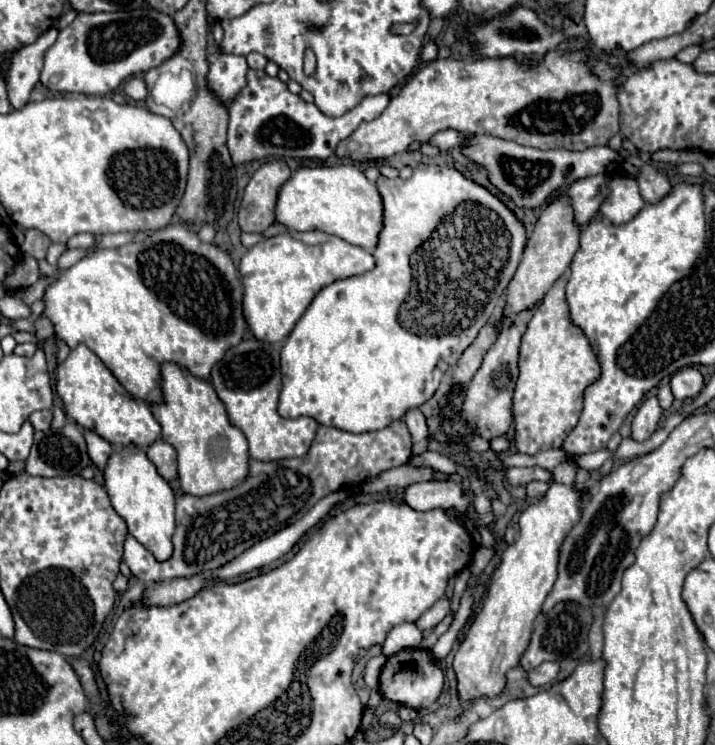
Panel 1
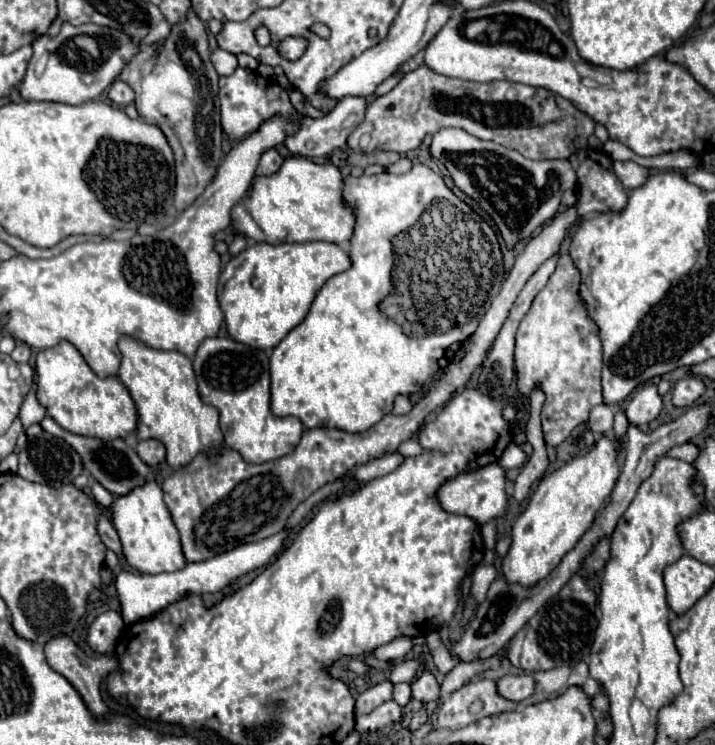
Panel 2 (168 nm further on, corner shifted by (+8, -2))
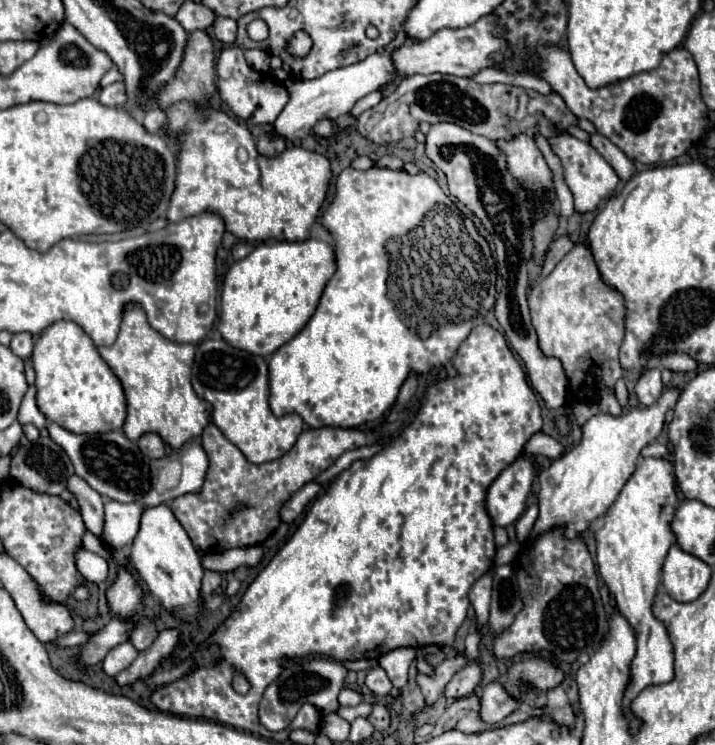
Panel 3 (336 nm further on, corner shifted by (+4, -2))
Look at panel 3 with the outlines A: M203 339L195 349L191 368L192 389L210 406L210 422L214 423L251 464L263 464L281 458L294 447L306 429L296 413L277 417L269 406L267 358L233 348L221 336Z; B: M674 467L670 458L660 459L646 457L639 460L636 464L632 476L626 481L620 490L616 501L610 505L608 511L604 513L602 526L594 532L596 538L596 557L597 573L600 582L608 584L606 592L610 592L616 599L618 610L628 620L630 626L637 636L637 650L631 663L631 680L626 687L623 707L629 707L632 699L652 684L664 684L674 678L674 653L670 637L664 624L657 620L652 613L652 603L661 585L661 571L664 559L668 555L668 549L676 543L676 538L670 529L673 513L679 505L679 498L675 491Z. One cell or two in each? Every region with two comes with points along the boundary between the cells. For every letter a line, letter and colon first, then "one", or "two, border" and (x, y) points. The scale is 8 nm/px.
A: one
B: one

